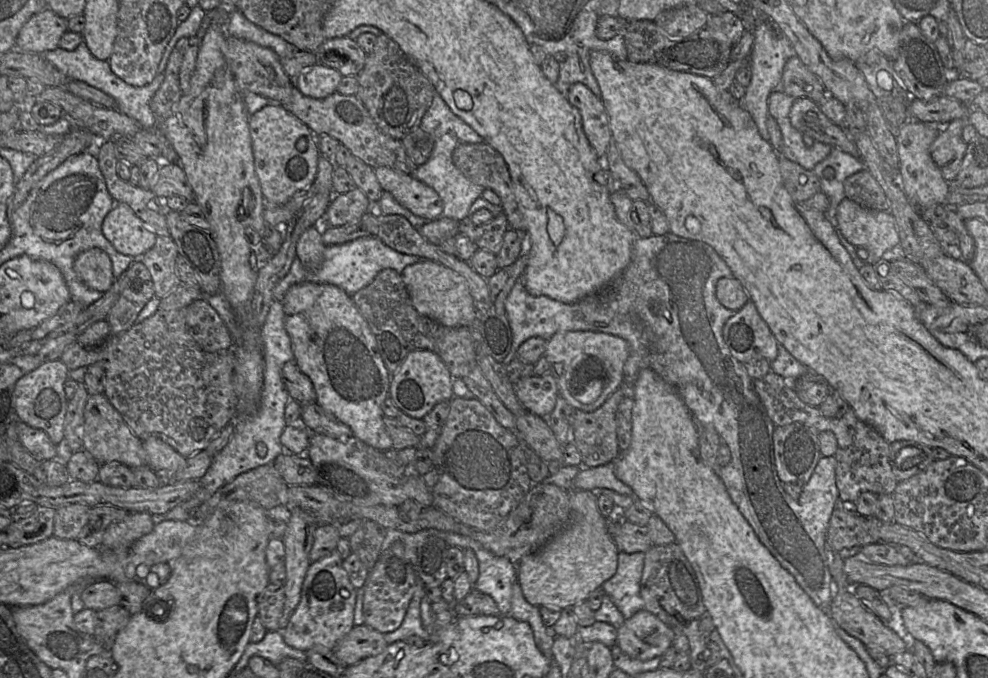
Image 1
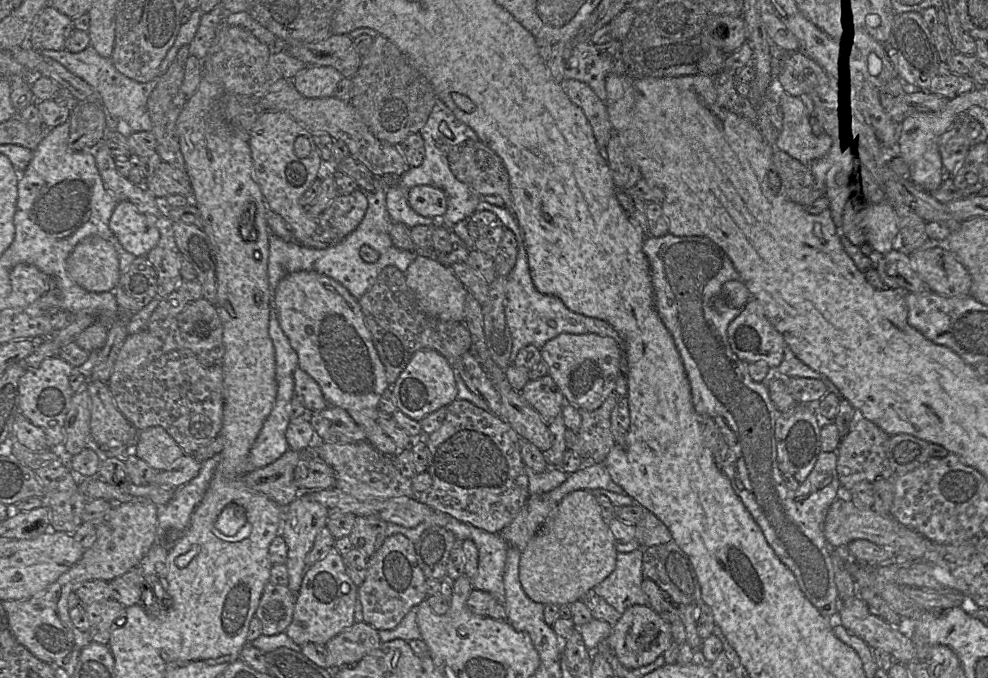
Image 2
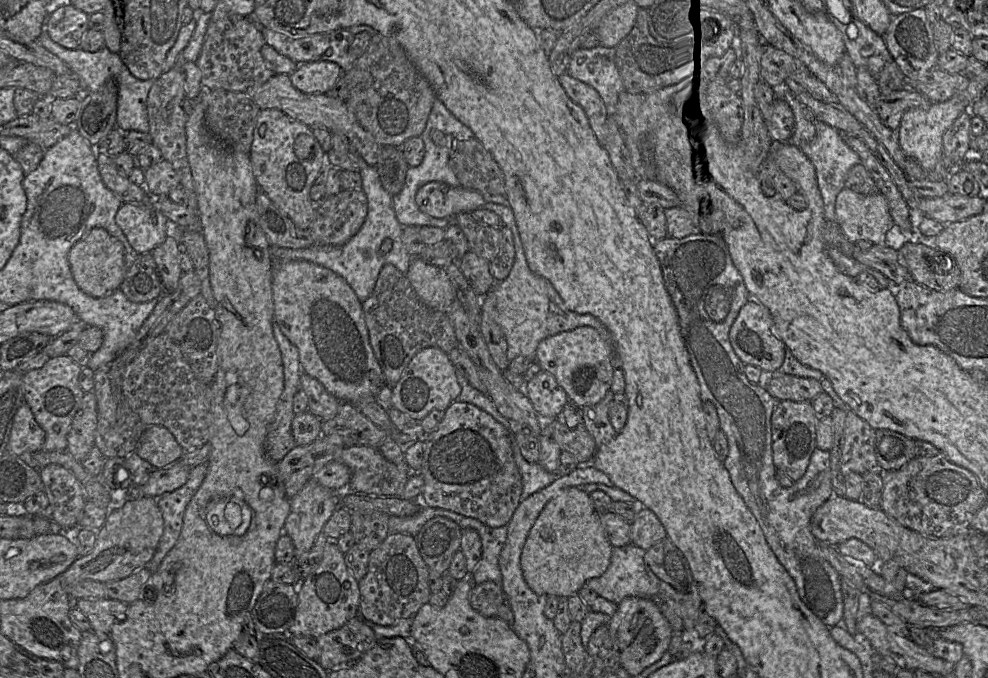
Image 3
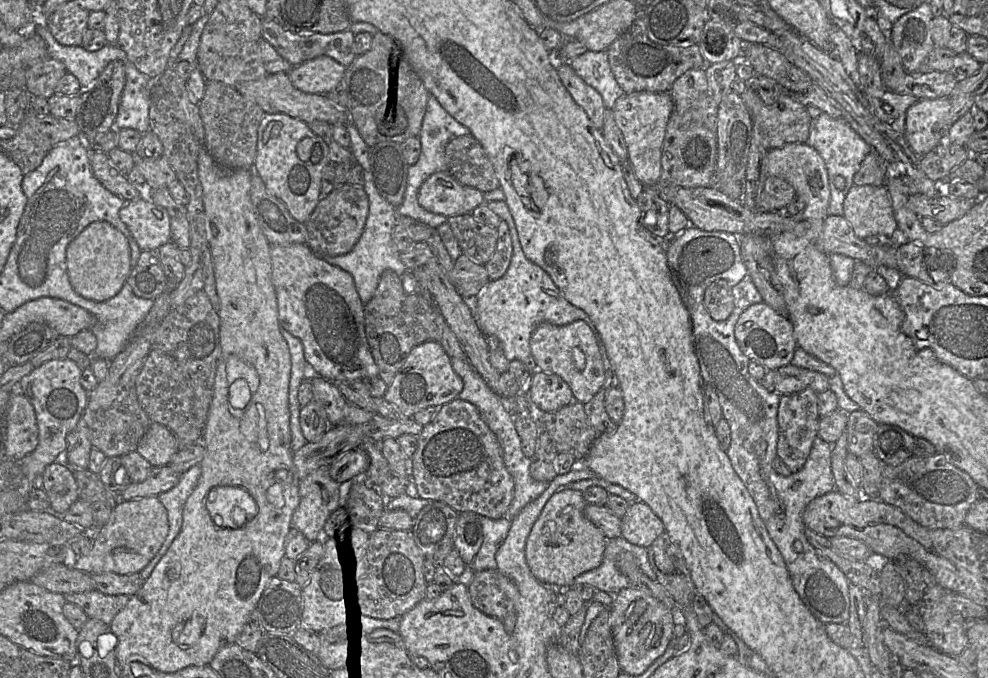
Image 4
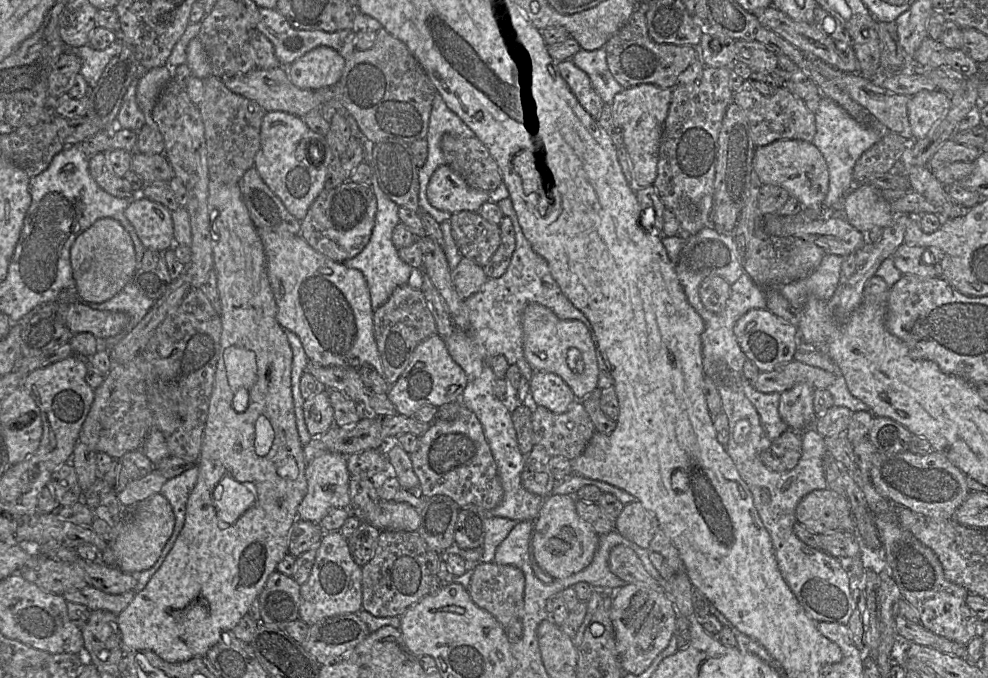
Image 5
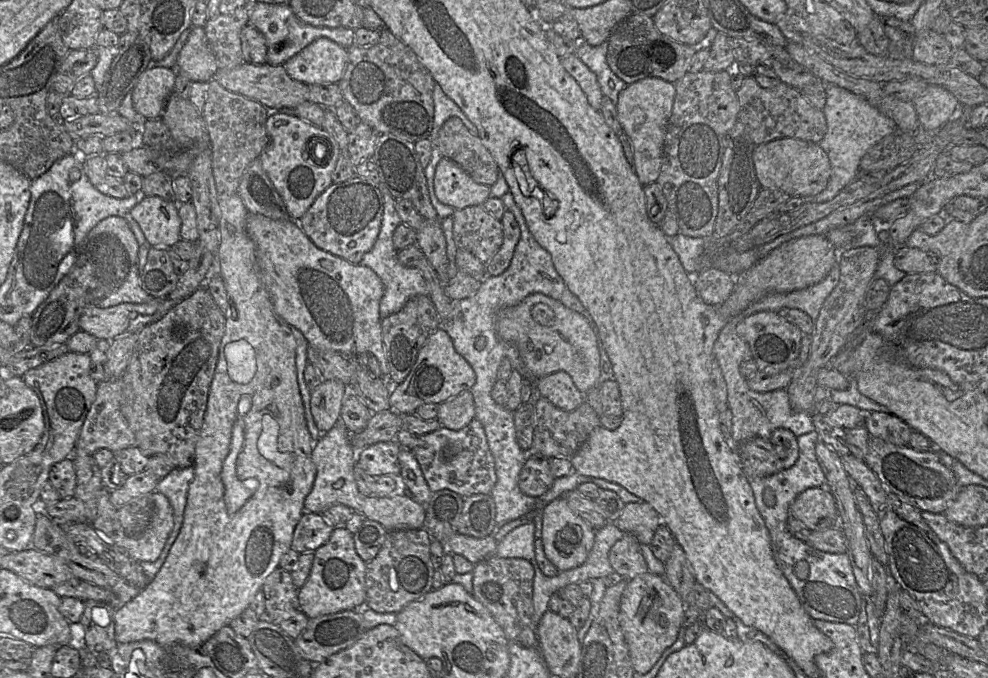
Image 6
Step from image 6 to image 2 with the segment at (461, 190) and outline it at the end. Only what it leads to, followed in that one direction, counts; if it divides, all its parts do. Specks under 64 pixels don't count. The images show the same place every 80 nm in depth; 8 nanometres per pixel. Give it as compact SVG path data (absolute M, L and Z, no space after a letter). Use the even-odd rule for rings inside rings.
M417 185L408 193L408 203L419 215L442 219L447 209L447 198L443 190L430 185Z

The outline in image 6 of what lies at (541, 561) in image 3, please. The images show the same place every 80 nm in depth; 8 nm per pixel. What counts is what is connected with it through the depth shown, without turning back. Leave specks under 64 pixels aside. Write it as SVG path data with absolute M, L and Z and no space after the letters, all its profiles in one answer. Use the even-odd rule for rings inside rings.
M558 497L542 509L542 541L548 560L558 569L566 571L582 565L591 551L595 529L574 512L564 497Z

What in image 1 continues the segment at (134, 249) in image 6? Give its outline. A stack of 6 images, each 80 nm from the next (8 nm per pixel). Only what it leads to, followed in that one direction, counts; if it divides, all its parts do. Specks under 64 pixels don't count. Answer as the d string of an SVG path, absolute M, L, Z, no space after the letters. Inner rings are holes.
M91 248L77 255L73 264L77 277L89 288L105 293L114 282L109 255L99 248Z

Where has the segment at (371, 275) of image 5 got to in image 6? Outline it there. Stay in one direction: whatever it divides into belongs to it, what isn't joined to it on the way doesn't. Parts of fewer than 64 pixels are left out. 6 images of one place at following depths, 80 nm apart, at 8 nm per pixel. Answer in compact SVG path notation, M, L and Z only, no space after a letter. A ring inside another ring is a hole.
M377 183L377 187L384 199L381 227L373 247L363 255L360 264L372 269L380 277L384 285L384 293L379 308L379 315L382 321L386 317L400 311L410 299L420 295L429 296L429 289L418 268L405 267L399 262L397 257L398 250L393 244L393 233L401 223L401 219L396 211L397 201L391 196L384 184Z

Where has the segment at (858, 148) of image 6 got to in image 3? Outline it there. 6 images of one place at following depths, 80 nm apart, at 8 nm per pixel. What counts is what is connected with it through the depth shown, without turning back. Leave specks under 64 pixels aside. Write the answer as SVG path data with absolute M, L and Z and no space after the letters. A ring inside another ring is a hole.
M815 119L816 136L812 142L800 149L810 159L815 167L818 187L824 202L827 221L837 222L835 204L838 194L846 188L845 183L849 171L861 163L859 156L843 140L841 133L828 124Z

